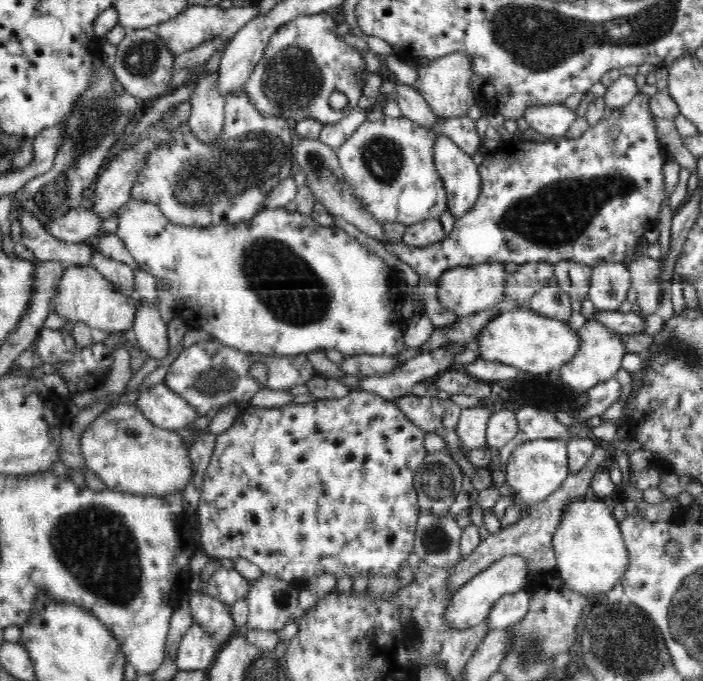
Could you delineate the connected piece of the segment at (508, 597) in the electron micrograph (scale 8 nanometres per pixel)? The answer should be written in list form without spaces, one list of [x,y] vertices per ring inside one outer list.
[[[520,590],[516,594],[504,594],[494,602],[490,608],[486,623],[488,623],[490,632],[492,629],[508,629],[512,624],[520,622],[530,608],[530,594],[527,590]]]

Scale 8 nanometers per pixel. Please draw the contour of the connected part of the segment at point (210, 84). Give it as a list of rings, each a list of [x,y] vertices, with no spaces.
[[[200,68],[196,70],[196,75],[198,82],[190,95],[190,118],[187,124],[198,141],[214,144],[224,128],[225,97],[217,92],[217,72],[201,76]]]

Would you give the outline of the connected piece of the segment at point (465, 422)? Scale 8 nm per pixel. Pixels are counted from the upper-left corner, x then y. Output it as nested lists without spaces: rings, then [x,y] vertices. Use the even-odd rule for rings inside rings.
[[[483,405],[463,408],[456,424],[458,439],[462,440],[462,447],[468,449],[480,448],[486,443],[486,426],[492,416],[492,410]]]

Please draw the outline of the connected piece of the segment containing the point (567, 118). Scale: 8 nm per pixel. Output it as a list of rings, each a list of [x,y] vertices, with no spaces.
[[[564,104],[530,106],[524,114],[529,128],[552,140],[564,137],[576,117],[577,112]]]

